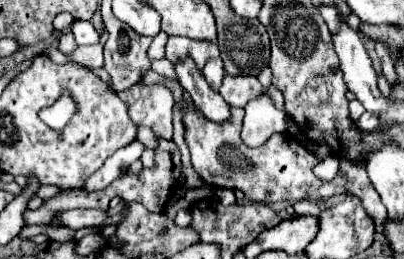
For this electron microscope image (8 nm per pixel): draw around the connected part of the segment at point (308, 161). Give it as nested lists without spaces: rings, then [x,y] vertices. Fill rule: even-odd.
[[[232,109],[232,119],[228,123],[214,123],[202,117],[196,111],[186,111],[184,125],[186,125],[186,145],[190,149],[194,171],[202,177],[206,185],[214,187],[228,187],[240,189],[246,201],[256,203],[274,203],[274,201],[320,201],[328,199],[338,193],[351,193],[362,201],[362,206],[370,215],[374,215],[376,231],[383,233],[384,223],[388,219],[386,207],[378,199],[370,179],[368,179],[365,163],[354,163],[349,159],[341,159],[343,164],[342,175],[336,175],[334,181],[326,183],[318,179],[312,169],[316,159],[308,153],[296,139],[286,133],[274,135],[264,147],[250,149],[240,141],[240,127],[242,127],[242,109]]]

